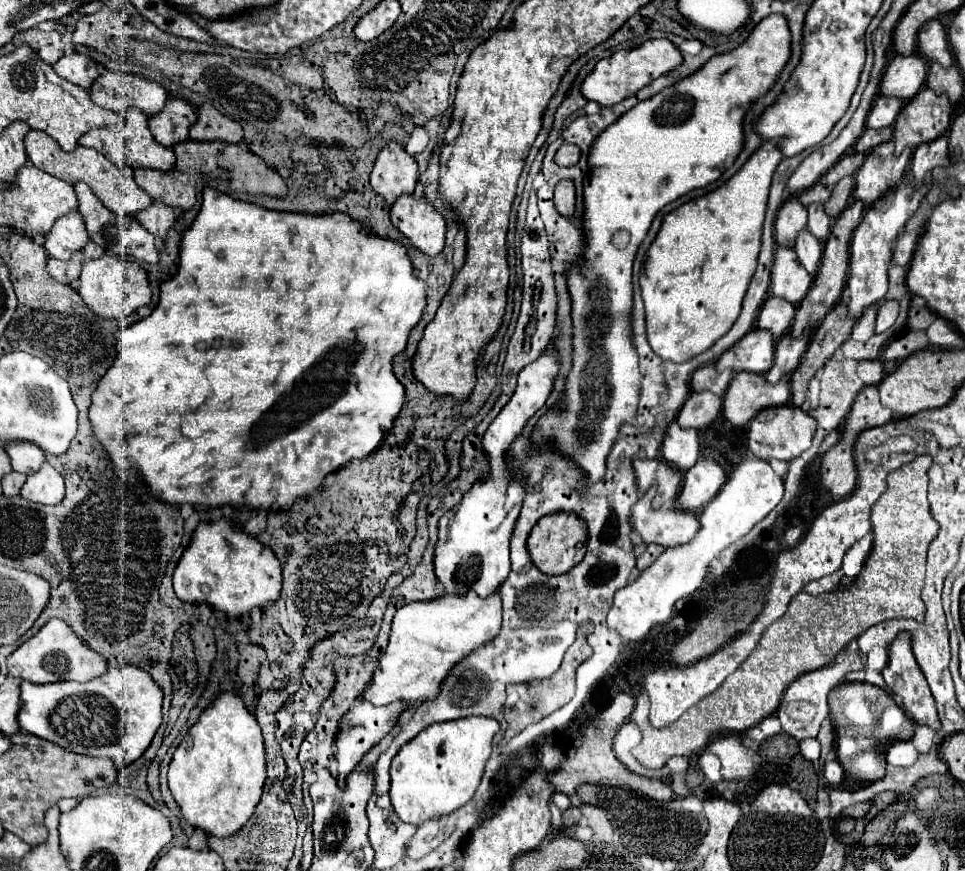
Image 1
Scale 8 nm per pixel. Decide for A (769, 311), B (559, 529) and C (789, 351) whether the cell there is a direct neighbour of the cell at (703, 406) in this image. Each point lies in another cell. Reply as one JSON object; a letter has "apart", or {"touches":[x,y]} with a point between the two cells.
{"A":"apart","B":"apart","C":"apart"}

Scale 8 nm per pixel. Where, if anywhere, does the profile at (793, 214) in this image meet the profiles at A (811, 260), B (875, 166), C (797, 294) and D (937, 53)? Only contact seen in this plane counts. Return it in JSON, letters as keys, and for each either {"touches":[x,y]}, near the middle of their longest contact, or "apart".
{"A":{"touches":[796,237]},"B":"apart","C":{"touches":[786,246]},"D":"apart"}

